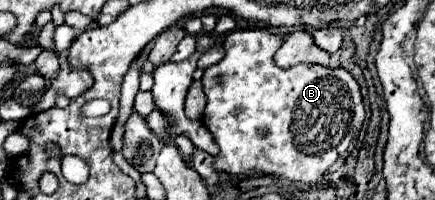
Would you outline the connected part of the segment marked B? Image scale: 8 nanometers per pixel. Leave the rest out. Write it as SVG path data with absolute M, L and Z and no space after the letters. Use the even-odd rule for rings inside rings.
M267 28L261 30L235 30L225 36L223 42L227 54L215 66L209 66L203 74L203 92L207 106L203 122L219 144L221 152L215 156L215 170L227 174L245 174L247 170L289 178L295 182L313 184L323 174L341 162L365 120L365 106L357 80L343 68L325 68L317 64L293 66L289 70L277 68L273 56L281 48L281 36L271 34ZM267 128L269 134L261 136L259 130Z

